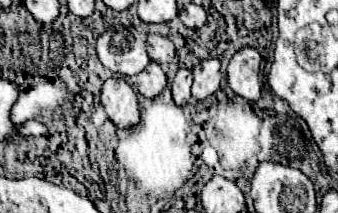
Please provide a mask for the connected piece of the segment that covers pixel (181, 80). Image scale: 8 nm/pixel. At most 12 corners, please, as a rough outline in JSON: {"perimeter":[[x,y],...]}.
{"perimeter":[[178,69],[170,85],[176,105],[190,101],[192,73]]}

